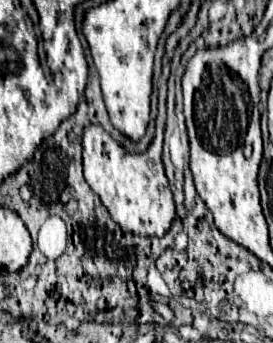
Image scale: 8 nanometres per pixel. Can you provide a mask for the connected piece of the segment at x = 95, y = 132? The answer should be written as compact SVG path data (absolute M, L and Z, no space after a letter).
M164 84L158 88L160 92L160 114L156 120L156 136L146 152L130 154L126 148L112 140L112 136L98 124L88 124L82 136L82 158L84 158L84 178L90 188L100 196L102 204L110 212L112 220L126 232L142 234L142 236L164 236L170 228L176 206L172 200L172 192L168 188L168 180L164 176L164 168L160 162L162 154L162 134L164 134L164 100L166 88Z

